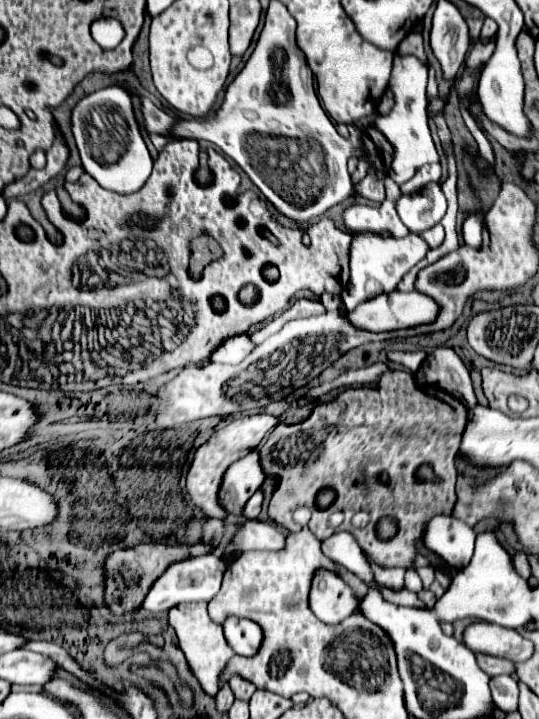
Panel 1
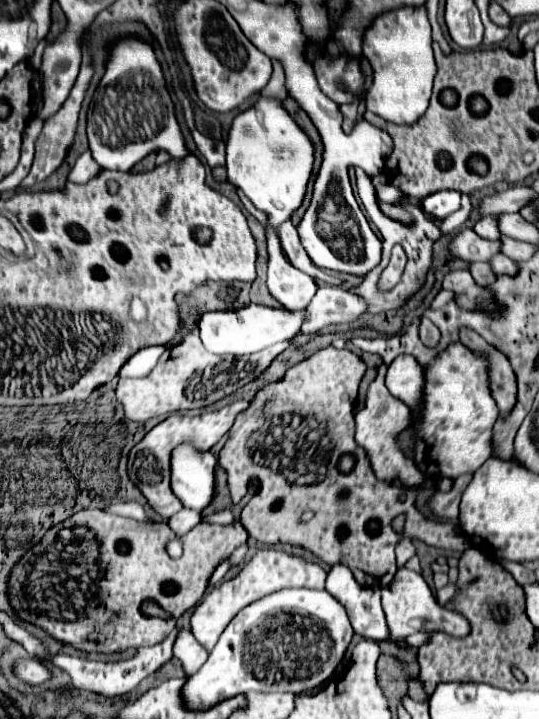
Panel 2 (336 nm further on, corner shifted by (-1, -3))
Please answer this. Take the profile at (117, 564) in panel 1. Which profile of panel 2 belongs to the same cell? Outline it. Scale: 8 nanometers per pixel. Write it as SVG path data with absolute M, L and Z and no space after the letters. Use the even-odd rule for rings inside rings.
M99 509L80 511L73 518L51 526L45 536L19 558L9 574L7 600L19 620L39 626L63 646L79 652L121 654L129 648L155 646L169 636L175 628L175 620L201 600L215 568L227 560L235 548L247 542L247 530L241 522L233 526L199 522L185 536L179 536L183 556L177 560L171 558L165 548L167 542L175 538L167 522L137 522ZM121 540L129 544L127 554L117 552L117 542ZM97 568L98 580L92 584L98 591L93 590L89 582L97 576ZM165 584L175 584L177 590L165 592ZM145 602L155 602L169 612L173 620L147 616L143 612ZM65 616L77 620L67 622Z

